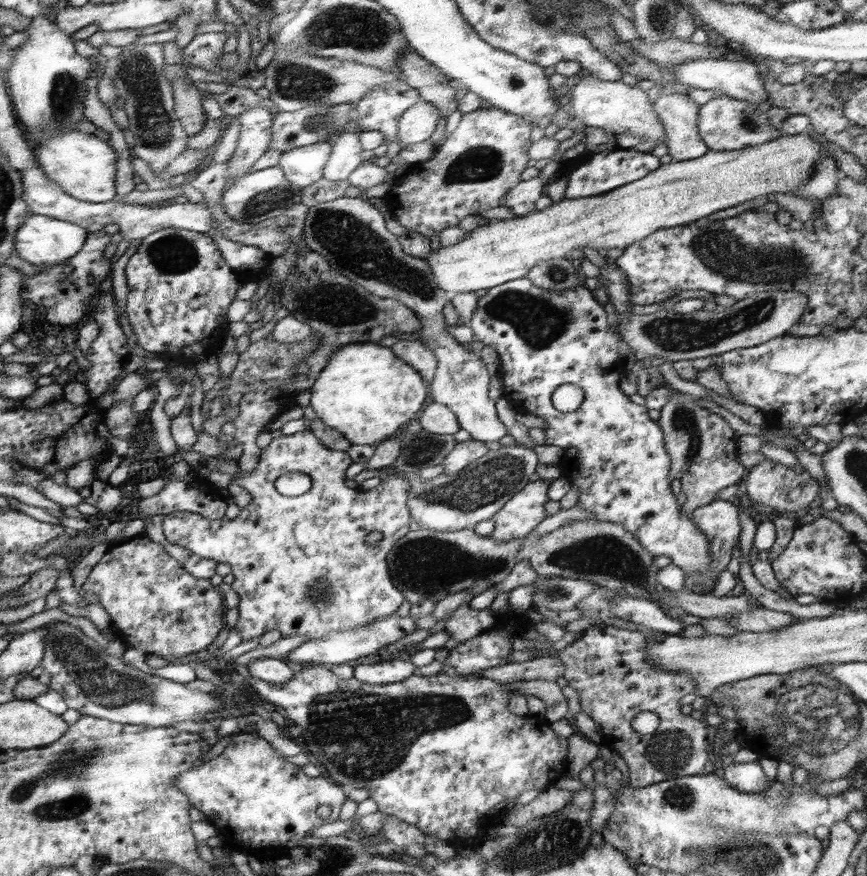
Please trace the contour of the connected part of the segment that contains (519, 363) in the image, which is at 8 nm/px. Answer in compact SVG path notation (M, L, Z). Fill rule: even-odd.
M527 276L511 280L491 288L478 299L468 325L476 340L484 342L486 346L494 346L499 354L496 376L504 385L502 396L511 400L518 411L543 418L547 426L543 430L548 434L549 443L564 448L582 448L586 454L598 450L596 462L582 468L582 478L568 478L572 487L582 490L578 505L591 512L596 520L623 524L647 551L656 557L664 556L666 561L676 564L688 575L710 569L713 556L707 536L682 510L670 487L672 461L665 449L662 429L650 419L646 407L630 401L629 396L620 389L620 379L626 369L618 355L619 334L608 328L606 310L592 291L584 283L556 292L534 286ZM566 383L578 385L585 392L585 400L578 411L560 412L552 404L552 393Z

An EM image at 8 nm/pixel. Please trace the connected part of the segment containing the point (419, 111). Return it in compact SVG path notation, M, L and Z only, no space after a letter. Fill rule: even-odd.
M418 100L398 120L399 141L406 146L431 140L440 118L438 108Z

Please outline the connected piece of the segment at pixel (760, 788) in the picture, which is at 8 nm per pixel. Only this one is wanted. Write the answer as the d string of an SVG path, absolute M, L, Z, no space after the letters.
M758 761L731 763L724 770L724 780L748 794L764 792L772 784Z

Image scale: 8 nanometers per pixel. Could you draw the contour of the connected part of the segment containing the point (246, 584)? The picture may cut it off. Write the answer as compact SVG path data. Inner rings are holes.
M308 428L273 438L261 451L254 470L241 470L235 464L229 469L232 482L245 488L253 498L251 503L241 508L235 519L224 516L210 520L200 514L182 511L173 512L162 520L164 536L172 544L191 550L200 558L230 564L234 574L232 592L240 599L236 606L240 616L234 628L242 639L260 638L271 630L277 630L287 637L306 635L308 641L314 641L333 631L356 630L397 613L405 597L390 579L386 557L397 540L410 530L409 524L413 520L407 505L409 480L398 474L388 476L371 491L346 486L345 472L353 463L350 455L346 451L326 448ZM287 472L308 474L310 490L295 497L280 494L275 482ZM371 532L381 533L377 545L367 543Z

